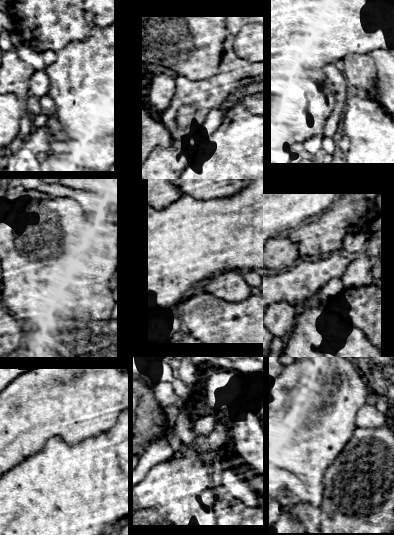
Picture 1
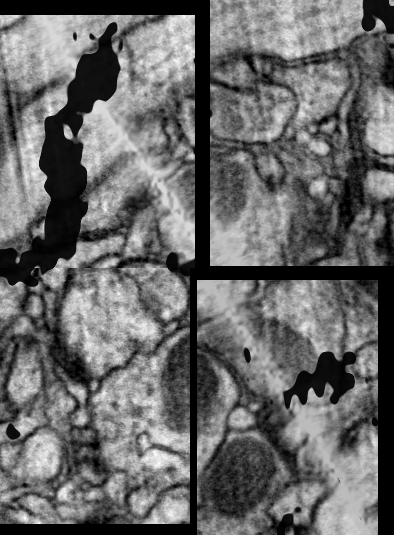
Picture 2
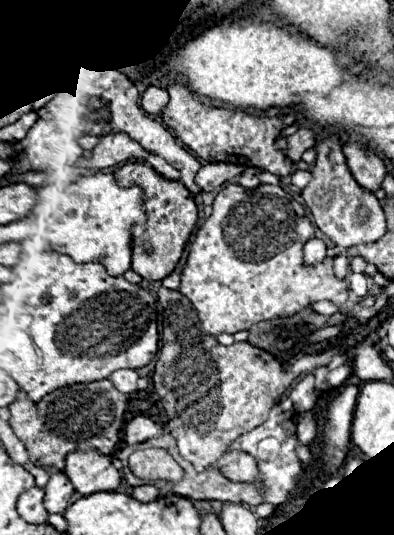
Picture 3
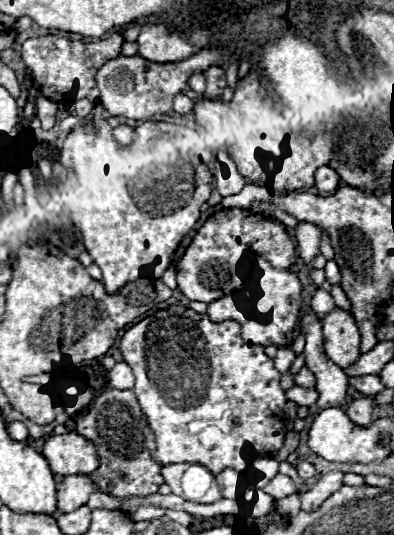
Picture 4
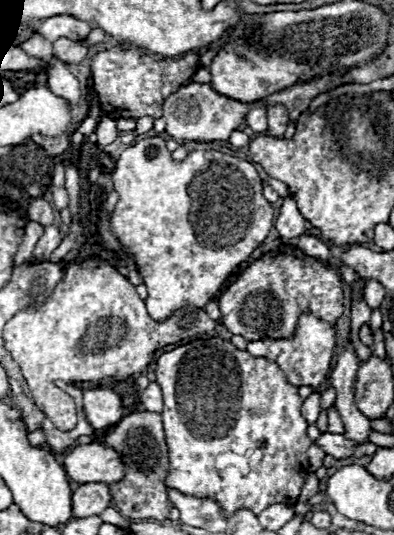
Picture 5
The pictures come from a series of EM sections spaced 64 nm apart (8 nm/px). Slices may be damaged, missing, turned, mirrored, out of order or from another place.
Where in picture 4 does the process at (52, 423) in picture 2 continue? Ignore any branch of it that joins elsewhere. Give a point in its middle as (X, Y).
(303, 378)

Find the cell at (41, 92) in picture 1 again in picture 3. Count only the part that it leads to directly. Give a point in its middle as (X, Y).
(0, 274)

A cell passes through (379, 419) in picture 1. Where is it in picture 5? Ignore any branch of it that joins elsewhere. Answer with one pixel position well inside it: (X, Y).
(150, 399)

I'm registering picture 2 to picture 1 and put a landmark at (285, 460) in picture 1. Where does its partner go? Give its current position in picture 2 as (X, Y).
(172, 441)

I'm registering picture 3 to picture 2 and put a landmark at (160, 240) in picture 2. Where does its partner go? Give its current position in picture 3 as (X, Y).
(217, 197)

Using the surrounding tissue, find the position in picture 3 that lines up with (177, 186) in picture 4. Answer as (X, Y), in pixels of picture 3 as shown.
(238, 220)

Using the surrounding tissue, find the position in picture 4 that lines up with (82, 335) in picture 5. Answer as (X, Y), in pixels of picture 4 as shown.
(43, 326)

